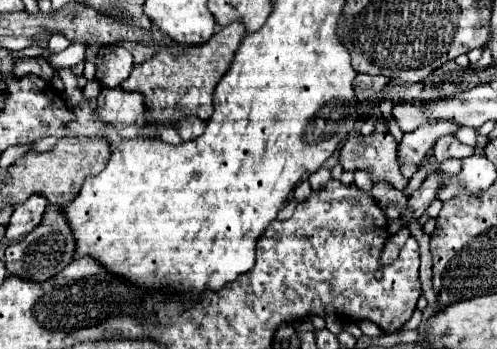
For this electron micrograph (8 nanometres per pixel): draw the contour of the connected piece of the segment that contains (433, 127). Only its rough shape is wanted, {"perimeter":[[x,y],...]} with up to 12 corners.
{"perimeter":[[434,120],[406,132],[398,144],[398,160],[420,164],[434,142],[460,128],[454,122]]}

